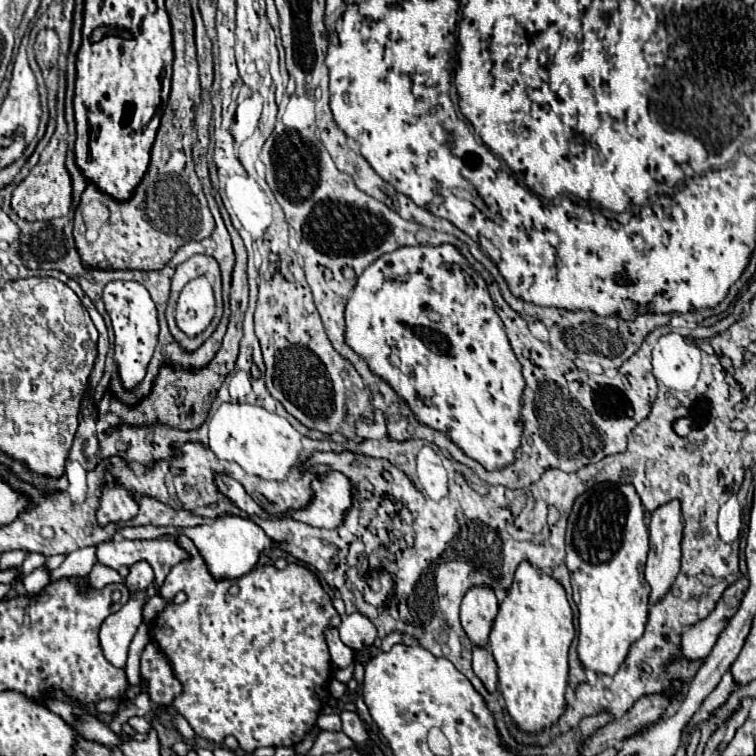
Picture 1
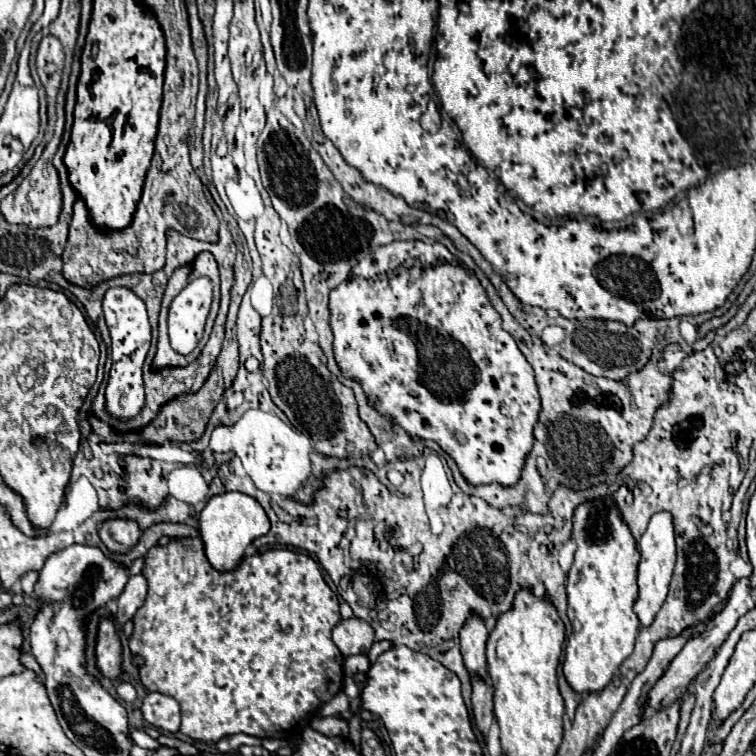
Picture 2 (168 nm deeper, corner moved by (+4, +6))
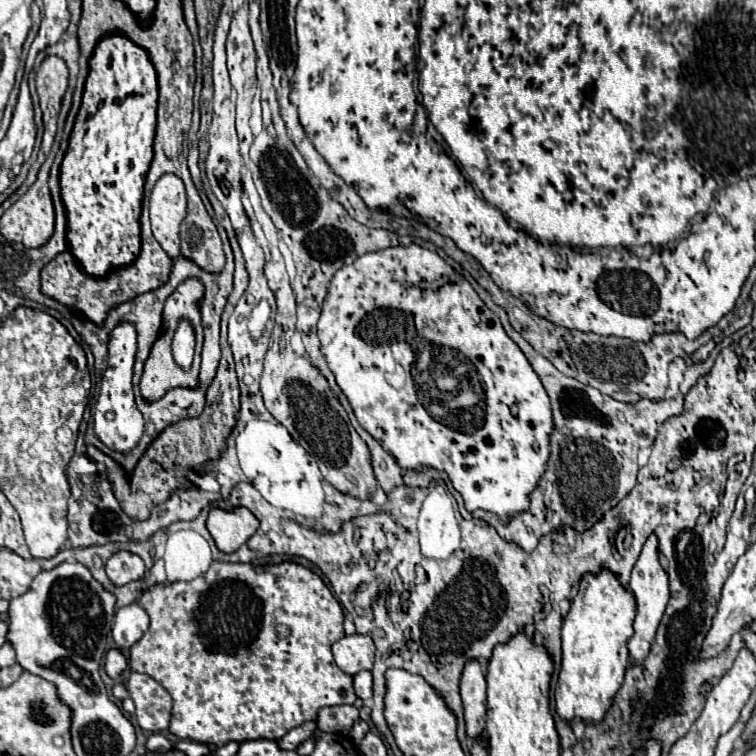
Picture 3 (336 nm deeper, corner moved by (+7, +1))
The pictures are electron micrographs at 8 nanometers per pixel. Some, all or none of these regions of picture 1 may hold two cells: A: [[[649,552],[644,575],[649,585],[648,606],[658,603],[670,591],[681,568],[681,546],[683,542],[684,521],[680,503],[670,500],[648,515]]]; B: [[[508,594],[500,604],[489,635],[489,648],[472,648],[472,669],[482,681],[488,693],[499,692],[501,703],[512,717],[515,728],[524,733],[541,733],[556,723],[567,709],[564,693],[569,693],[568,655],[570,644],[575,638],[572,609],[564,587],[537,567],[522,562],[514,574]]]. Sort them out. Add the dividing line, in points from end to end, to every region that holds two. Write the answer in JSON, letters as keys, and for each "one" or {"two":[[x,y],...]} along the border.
{"A":"one","B":{"two":[[489,648],[488,651],[496,666],[497,691]]}}

